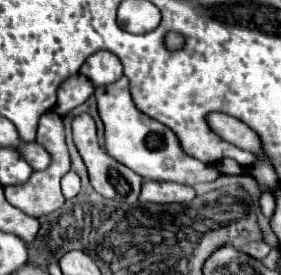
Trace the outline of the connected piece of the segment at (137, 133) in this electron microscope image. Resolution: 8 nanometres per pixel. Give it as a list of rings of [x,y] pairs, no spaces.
[[[122,77],[112,85],[98,87],[98,113],[106,127],[106,151],[126,167],[134,169],[144,179],[154,181],[174,181],[184,185],[194,185],[200,181],[212,181],[220,175],[220,171],[214,165],[204,165],[202,161],[196,161],[194,157],[188,157],[184,149],[180,149],[180,141],[176,141],[176,135],[172,129],[166,129],[160,121],[140,113],[136,103],[132,101],[128,79]]]

